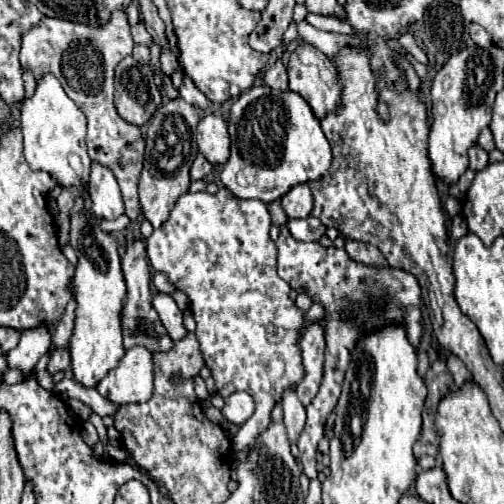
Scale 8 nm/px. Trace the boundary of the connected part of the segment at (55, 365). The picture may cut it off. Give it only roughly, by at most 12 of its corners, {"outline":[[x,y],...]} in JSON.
{"outline":[[56,349],[48,363],[48,373],[70,367],[68,349]]}

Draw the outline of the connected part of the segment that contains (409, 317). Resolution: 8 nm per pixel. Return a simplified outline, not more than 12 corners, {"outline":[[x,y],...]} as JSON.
{"outline":[[280,227],[278,275],[324,307],[324,379],[298,439],[318,441],[358,337],[402,325],[418,347],[422,289],[404,269],[352,261]]}

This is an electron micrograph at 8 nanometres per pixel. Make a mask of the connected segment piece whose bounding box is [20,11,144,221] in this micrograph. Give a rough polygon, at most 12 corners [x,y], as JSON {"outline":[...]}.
{"outline":[[124,11],[106,27],[42,17],[20,65],[52,73],[88,119],[90,159],[140,215],[144,139],[114,107],[132,55]]}

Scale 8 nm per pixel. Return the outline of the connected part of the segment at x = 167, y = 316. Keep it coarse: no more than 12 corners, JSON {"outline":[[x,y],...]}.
{"outline":[[156,293],[152,307],[176,341],[186,335],[182,311],[168,293]]}

